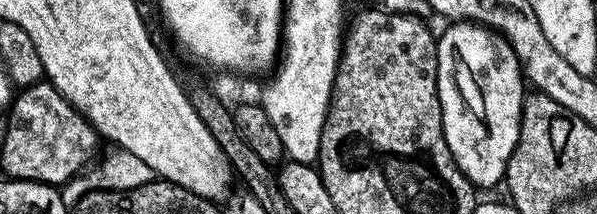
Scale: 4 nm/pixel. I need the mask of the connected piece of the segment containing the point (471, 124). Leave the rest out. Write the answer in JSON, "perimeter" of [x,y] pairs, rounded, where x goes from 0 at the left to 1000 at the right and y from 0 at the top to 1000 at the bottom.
{"perimeter":[[[767,103],[764,117],[752,117],[745,150],[737,150],[732,192],[732,430],[735,435],[735,491],[739,495],[739,561],[742,565],[742,621],[762,752],[769,771],[772,804],[786,832],[794,879],[826,874],[832,850],[846,836],[846,794],[853,766],[856,715],[863,678],[873,650],[873,500],[879,481],[883,439],[883,388],[876,364],[876,336],[871,294],[866,290],[866,257],[853,224],[853,201],[834,164],[831,145],[811,121]]]}

